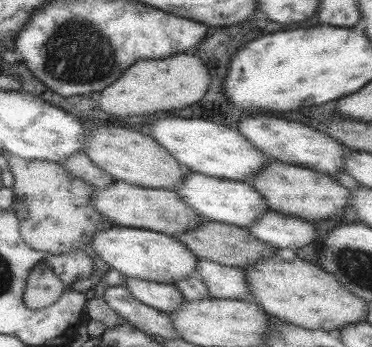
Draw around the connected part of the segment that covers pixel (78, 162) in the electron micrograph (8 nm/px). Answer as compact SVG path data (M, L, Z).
M84 152L74 153L64 158L61 164L66 167L66 171L70 171L72 175L80 177L80 179L95 186L98 190L110 186L112 182L116 182L116 179L110 173L102 171Z

